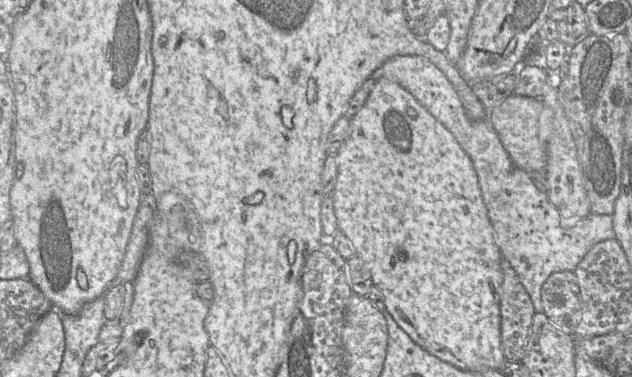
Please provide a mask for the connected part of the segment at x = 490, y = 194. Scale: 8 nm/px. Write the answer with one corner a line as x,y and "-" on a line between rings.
418,55
392,57
368,78
377,81
386,78
405,88
437,121
452,133
461,148
469,156
478,176
495,242
502,257
510,263
519,276
531,298
536,313
543,312
541,289
552,273
574,271
595,244
615,238
612,215
590,213
586,217
564,217
551,203
547,193
540,191
535,186
531,176
514,165
488,118
474,122
466,116
463,105
446,76
427,58

